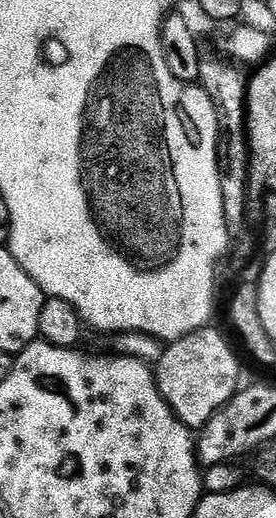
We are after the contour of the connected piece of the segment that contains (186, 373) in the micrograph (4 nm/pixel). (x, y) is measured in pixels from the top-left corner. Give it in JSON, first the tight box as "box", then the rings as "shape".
{"box":[156,326,241,430],"shape":[[[213,326],[172,341],[156,363],[157,388],[177,417],[191,430],[204,428],[210,418],[228,404],[240,389],[241,366],[224,336]]]}

